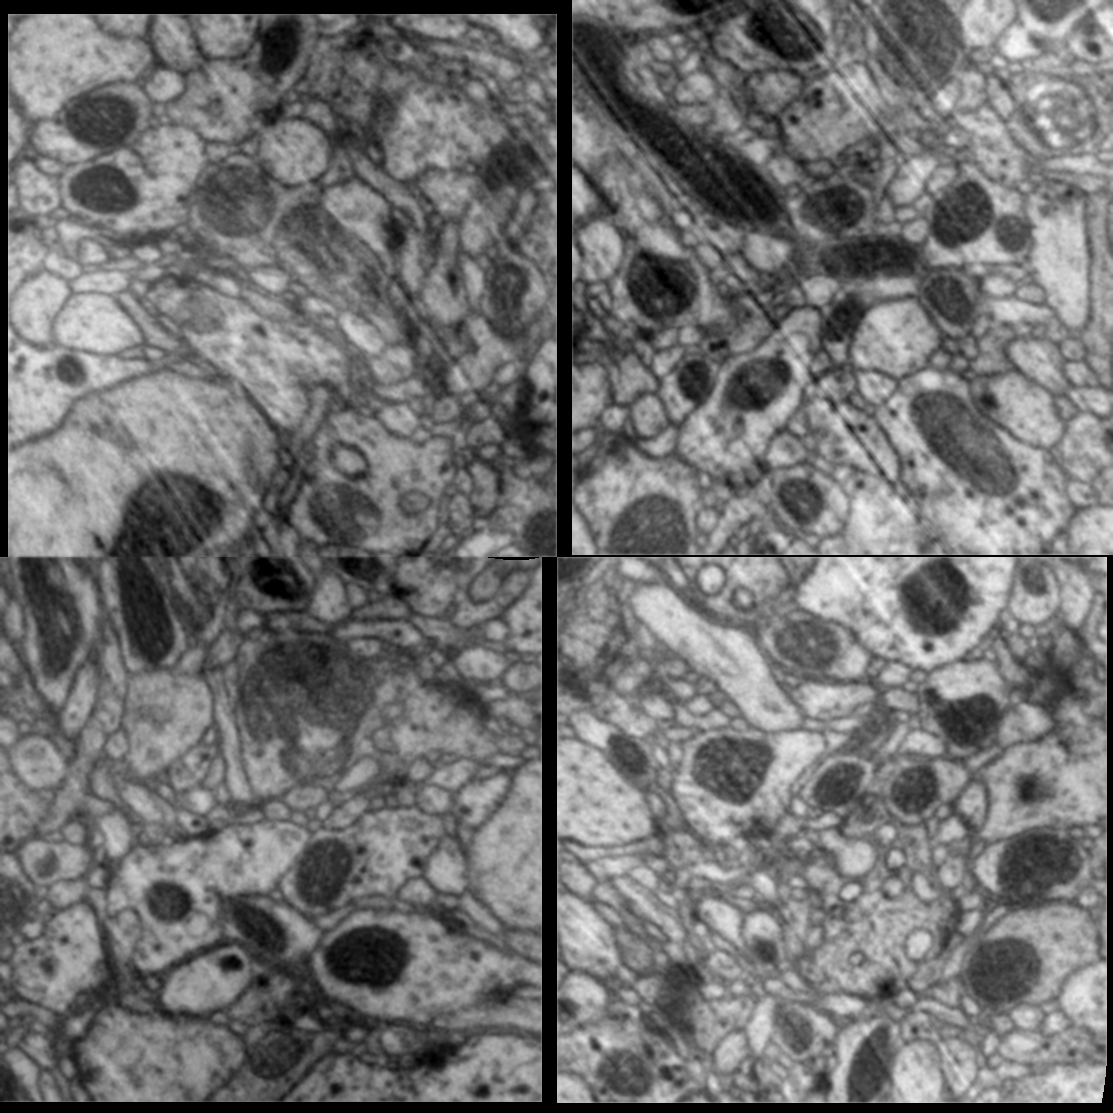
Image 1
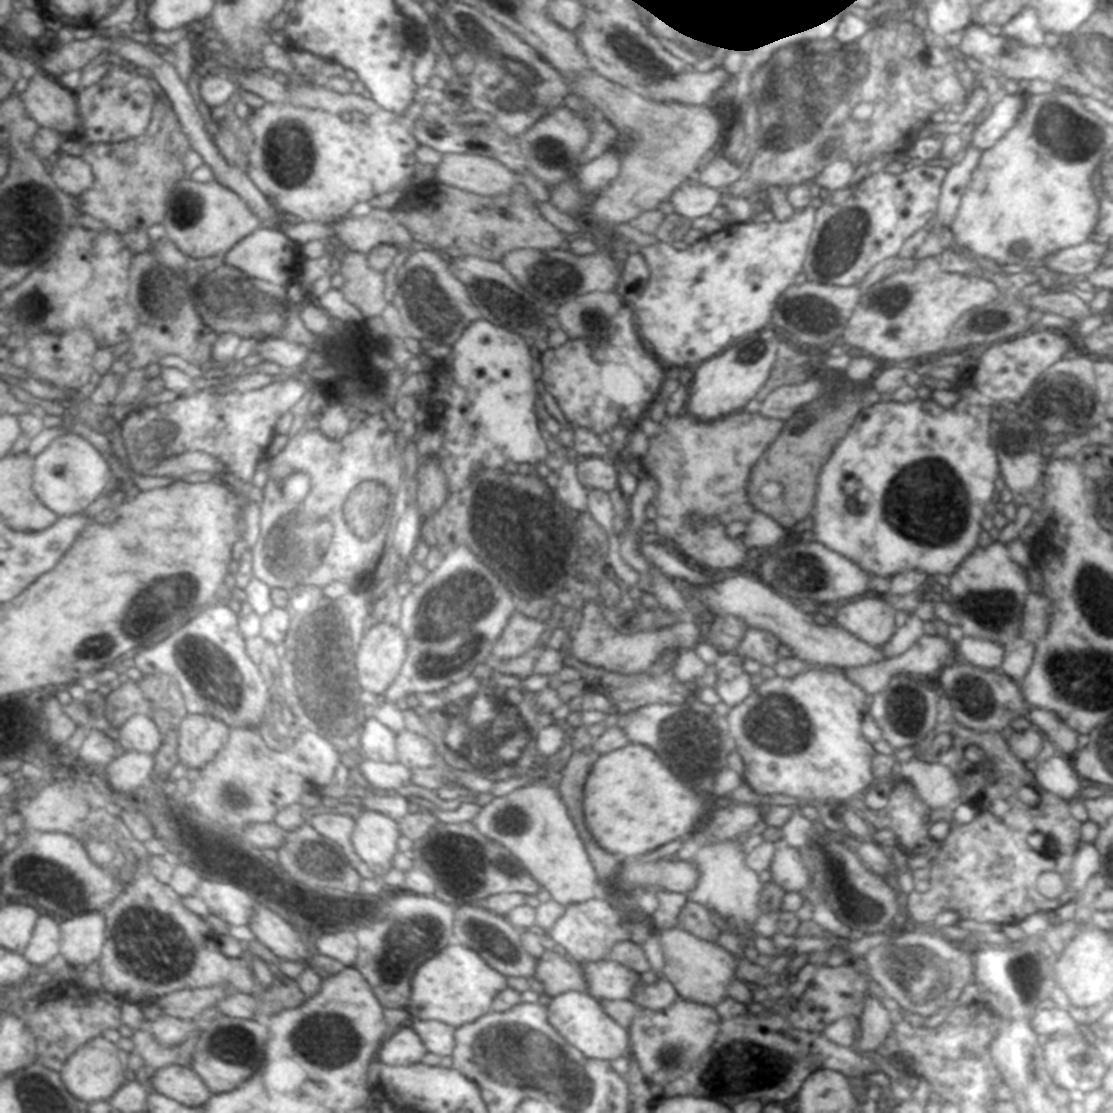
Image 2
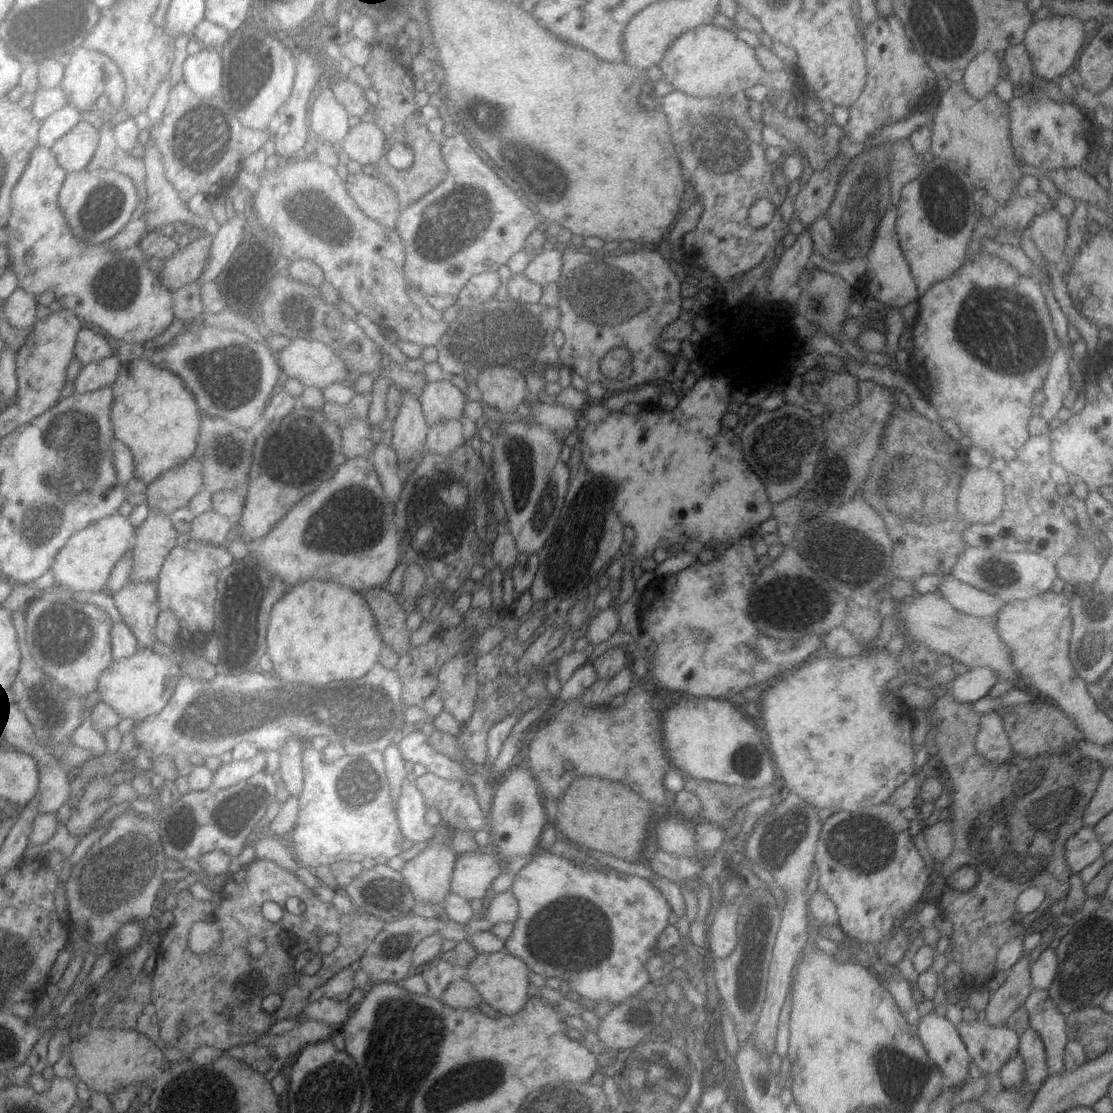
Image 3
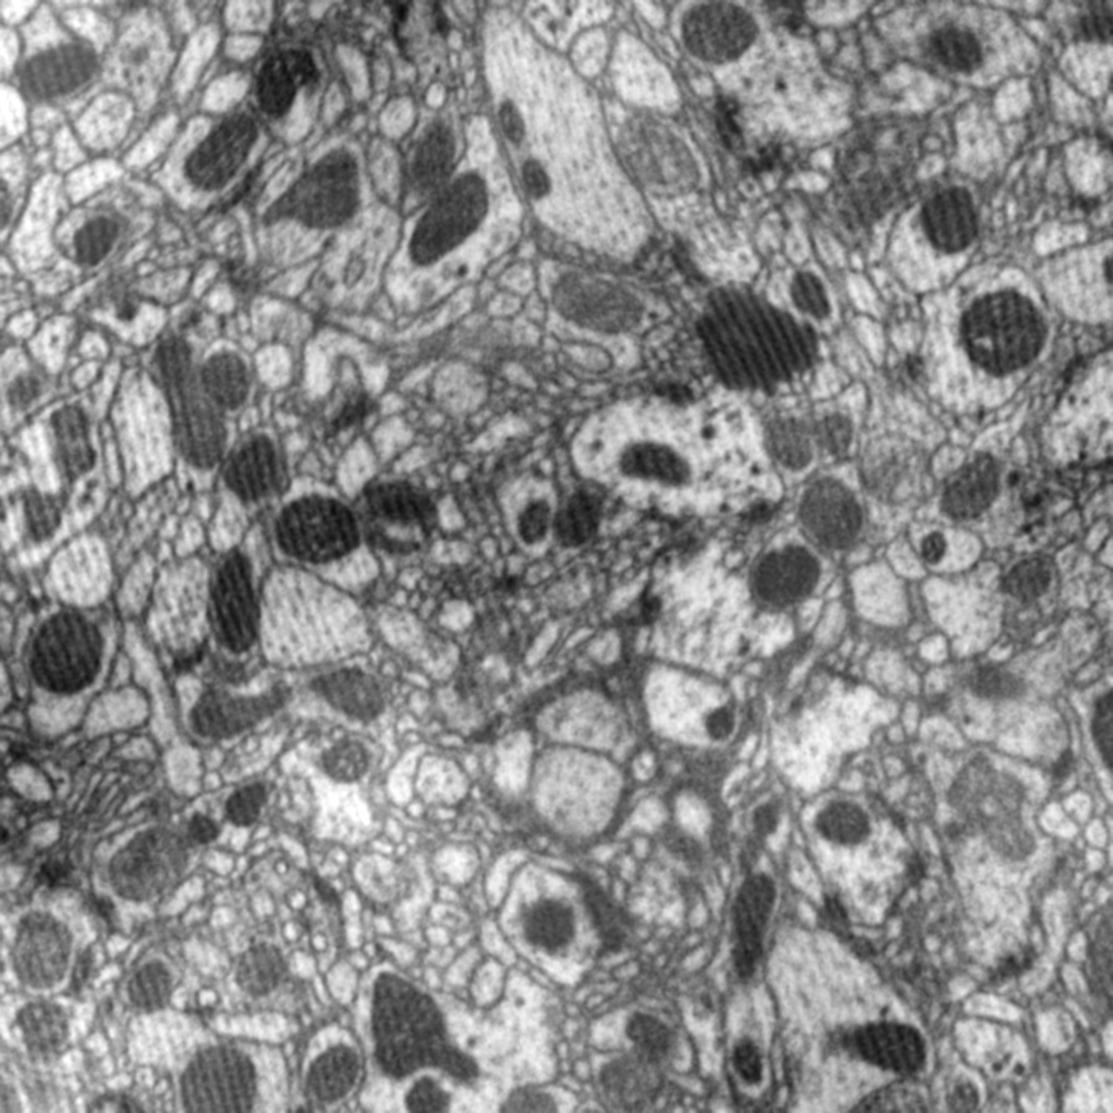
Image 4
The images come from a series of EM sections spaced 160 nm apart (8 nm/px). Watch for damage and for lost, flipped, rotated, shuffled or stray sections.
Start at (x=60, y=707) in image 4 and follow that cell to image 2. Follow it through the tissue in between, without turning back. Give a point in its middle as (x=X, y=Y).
(x=667, y=1042)

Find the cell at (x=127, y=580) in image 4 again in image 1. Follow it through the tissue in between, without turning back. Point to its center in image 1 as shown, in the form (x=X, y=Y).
(x=991, y=358)

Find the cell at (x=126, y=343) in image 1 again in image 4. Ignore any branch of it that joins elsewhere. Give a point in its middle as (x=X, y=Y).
(x=638, y=77)

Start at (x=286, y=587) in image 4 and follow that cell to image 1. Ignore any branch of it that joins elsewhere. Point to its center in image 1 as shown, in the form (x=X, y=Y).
(x=578, y=793)

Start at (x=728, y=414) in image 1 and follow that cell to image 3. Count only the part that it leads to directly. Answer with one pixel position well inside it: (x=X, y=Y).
(x=115, y=288)

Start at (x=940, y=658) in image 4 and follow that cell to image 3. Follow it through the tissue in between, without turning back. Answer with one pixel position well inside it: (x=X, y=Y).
(x=970, y=687)

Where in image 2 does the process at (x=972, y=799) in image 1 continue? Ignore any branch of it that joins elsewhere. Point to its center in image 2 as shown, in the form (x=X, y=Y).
(x=1063, y=738)

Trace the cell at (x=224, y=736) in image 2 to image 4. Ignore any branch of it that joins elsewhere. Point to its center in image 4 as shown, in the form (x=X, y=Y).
(x=387, y=164)

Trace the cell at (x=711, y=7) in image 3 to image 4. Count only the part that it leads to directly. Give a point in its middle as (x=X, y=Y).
(x=586, y=56)

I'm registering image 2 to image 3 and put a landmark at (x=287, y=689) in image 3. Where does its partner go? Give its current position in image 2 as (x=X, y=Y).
(x=684, y=825)

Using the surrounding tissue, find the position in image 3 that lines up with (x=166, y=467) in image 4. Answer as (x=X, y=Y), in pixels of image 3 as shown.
(x=171, y=471)

